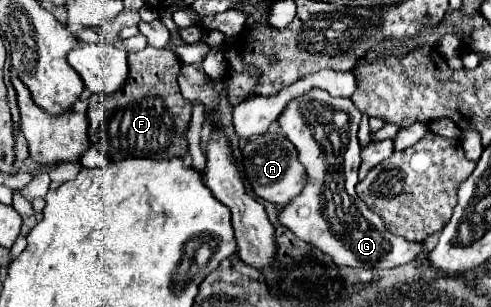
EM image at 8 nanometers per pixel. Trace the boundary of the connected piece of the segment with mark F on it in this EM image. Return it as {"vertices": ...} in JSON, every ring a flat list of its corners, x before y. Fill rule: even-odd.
{"vertices":[[145,47,139,53,131,53,131,79,127,79,127,87,123,91,115,91,115,95,93,95,91,105,87,109,89,115,89,139,99,147,101,153,111,157,113,161,121,161,127,157,153,157,153,159,169,159,187,155,187,139,185,129,189,125,189,101,179,93,177,75,181,63,177,55,169,49]]}

